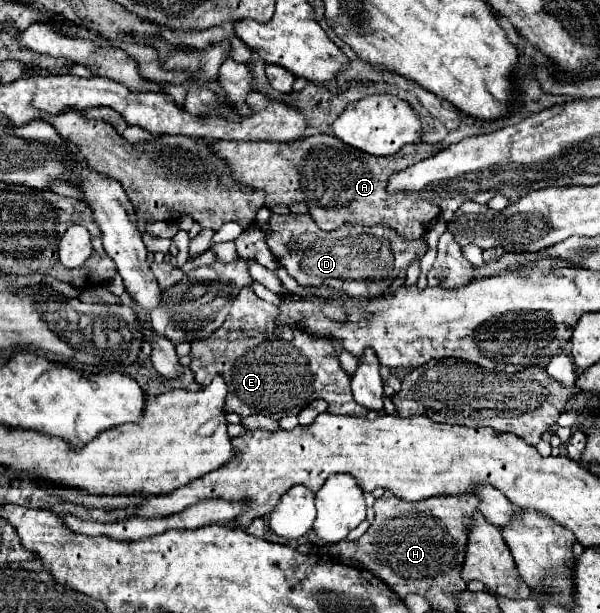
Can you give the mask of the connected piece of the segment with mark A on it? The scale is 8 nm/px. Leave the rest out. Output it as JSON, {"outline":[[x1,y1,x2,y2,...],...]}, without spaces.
{"outline":[[309,135,295,143,271,143,271,141,217,141,217,153,227,159,233,177,239,183,247,183,265,191,265,205,291,205,305,203,313,221,323,231,333,231,343,223,355,225,383,225,399,231,403,239,419,239,425,235,429,223,441,213,435,205,419,199,419,195,387,195,387,179,391,173,407,169,427,155,441,151,439,145,415,143,403,147,399,155,379,159,363,151,347,147,333,135]]}

